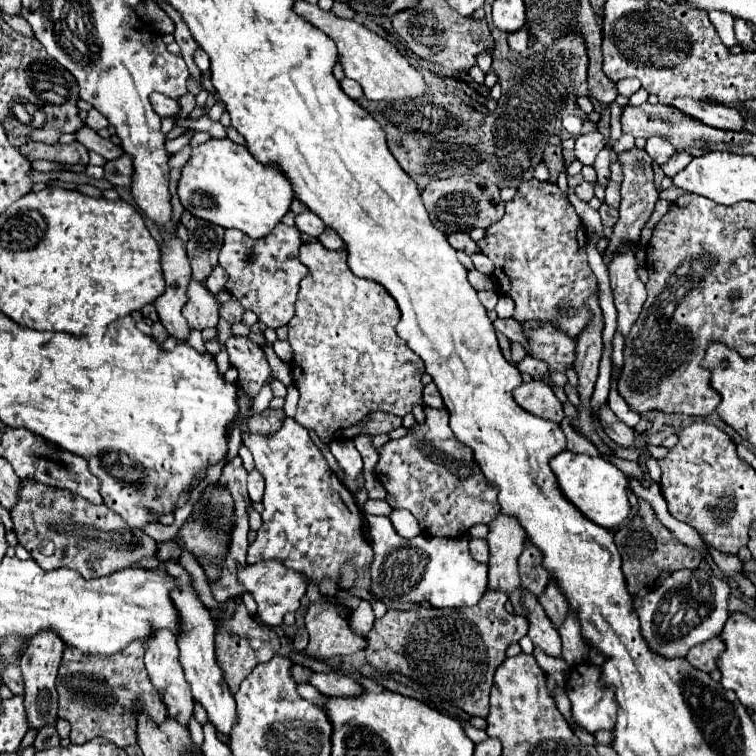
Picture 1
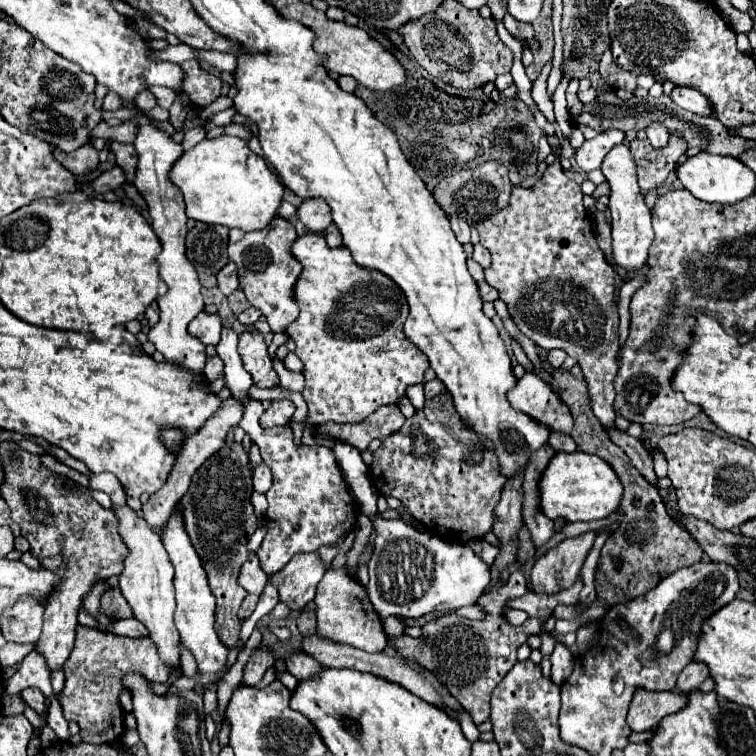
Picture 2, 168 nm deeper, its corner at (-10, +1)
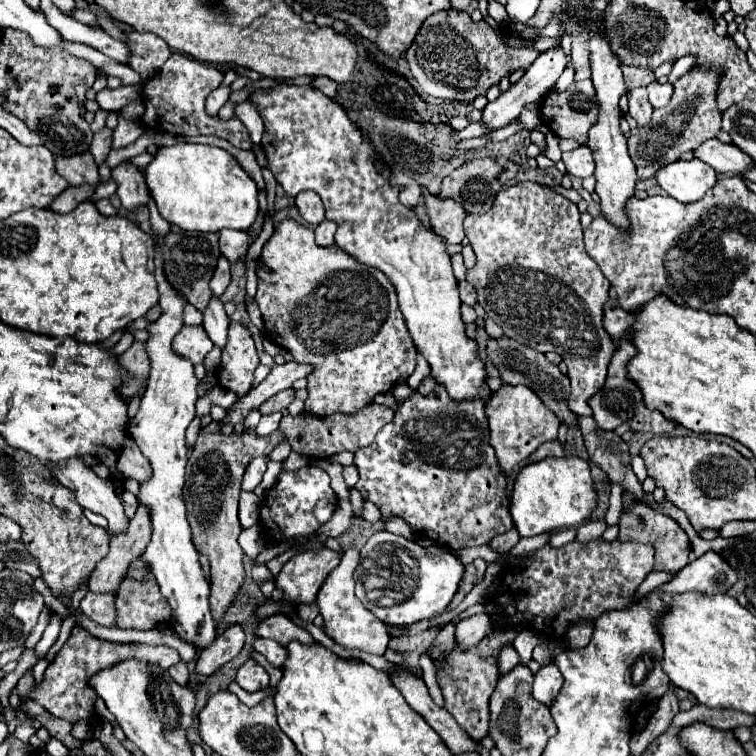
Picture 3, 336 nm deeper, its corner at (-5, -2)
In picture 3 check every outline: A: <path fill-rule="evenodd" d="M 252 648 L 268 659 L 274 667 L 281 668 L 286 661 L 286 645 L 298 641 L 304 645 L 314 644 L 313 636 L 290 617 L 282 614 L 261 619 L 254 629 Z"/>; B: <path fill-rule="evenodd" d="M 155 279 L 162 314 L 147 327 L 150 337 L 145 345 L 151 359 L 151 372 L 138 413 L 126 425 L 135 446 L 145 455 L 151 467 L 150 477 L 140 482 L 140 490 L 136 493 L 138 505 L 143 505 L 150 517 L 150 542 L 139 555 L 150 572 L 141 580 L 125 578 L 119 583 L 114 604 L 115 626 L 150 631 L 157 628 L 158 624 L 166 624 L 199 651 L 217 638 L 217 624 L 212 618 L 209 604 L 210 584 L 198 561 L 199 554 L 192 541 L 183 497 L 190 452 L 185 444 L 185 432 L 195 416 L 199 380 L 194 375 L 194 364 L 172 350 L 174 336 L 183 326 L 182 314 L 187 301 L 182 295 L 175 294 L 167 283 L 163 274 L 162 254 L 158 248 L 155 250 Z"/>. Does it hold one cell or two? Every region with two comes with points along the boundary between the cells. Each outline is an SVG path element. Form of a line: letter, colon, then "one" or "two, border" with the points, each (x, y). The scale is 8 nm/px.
A: two, border (255, 638), (258, 636), (272, 638), (284, 648)
B: two, border (150, 570), (156, 579), (160, 593), (167, 600), (171, 608), (170, 627)

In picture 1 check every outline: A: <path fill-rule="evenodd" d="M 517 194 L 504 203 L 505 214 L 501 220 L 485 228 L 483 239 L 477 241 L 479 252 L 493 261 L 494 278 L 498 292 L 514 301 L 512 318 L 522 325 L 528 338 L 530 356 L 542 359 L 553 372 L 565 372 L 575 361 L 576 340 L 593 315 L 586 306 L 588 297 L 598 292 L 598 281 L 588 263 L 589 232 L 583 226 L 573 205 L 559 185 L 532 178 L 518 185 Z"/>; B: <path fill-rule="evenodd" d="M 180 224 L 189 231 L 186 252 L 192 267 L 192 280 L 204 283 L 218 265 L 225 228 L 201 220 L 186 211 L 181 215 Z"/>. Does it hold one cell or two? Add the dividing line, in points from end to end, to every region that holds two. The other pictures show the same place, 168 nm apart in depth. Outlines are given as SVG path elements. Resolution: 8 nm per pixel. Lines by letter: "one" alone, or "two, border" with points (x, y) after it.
A: two, border (521, 324), (531, 319), (538, 320), (541, 323), (550, 323), (561, 332), (576, 339)
B: one

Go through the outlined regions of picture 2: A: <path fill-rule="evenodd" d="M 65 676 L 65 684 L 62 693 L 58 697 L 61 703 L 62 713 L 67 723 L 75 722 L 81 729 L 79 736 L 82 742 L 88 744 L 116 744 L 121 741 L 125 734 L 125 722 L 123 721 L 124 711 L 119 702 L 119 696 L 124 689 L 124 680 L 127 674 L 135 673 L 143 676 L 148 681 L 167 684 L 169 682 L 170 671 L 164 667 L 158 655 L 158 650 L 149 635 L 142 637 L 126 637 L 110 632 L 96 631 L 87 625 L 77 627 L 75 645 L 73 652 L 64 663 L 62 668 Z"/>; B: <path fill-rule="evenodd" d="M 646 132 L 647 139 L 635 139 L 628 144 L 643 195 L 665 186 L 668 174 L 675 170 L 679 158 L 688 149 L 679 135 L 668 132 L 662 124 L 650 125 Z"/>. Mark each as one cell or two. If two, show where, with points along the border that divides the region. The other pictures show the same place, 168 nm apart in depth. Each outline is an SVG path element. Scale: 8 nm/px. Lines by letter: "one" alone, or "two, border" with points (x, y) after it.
A: one
B: two, border (670, 133), (667, 144), (661, 148), (655, 148), (647, 138)

